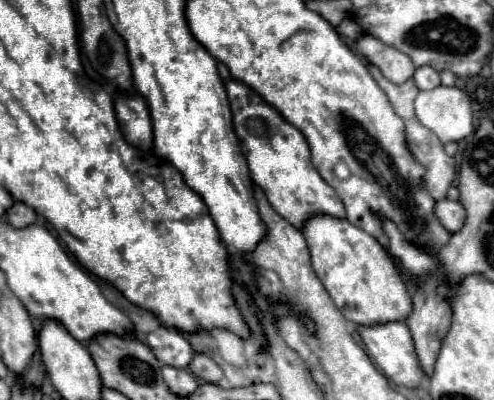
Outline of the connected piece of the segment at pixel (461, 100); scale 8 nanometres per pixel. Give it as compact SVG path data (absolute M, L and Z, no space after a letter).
M438 86L420 92L414 100L418 120L430 128L444 144L458 142L474 132L470 98L460 88Z

